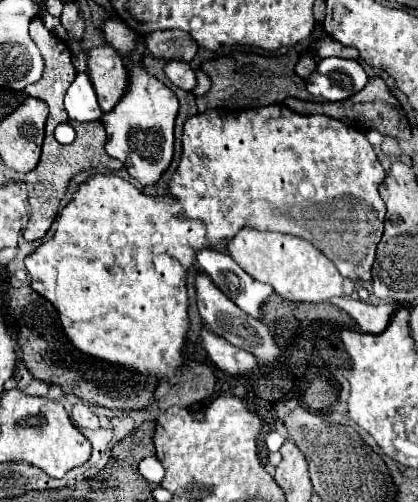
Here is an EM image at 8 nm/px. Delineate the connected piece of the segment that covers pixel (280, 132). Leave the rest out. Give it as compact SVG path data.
M265 105L255 109L243 109L243 111L223 111L223 109L205 111L185 121L181 141L183 141L181 161L171 181L167 183L165 195L147 195L115 173L107 173L107 175L95 173L85 183L79 185L79 189L73 193L73 199L63 207L61 215L57 217L57 229L53 237L41 243L31 255L25 257L25 267L31 275L31 289L41 297L45 297L47 301L51 301L51 305L57 309L63 331L77 351L93 359L101 359L105 363L125 367L129 371L137 371L141 375L155 375L157 379L175 377L175 373L183 365L183 347L185 347L187 331L191 327L189 313L187 313L189 309L187 271L193 267L197 251L209 249L221 241L231 241L243 227L255 227L257 231L275 231L275 233L303 237L319 251L323 251L325 257L329 257L337 265L341 275L353 281L371 281L375 247L381 241L383 217L385 217L385 203L379 195L379 185L385 181L387 171L381 167L373 151L373 145L367 141L367 137L361 131L345 125L343 121L331 119L327 115L299 115L291 111L287 105Z

